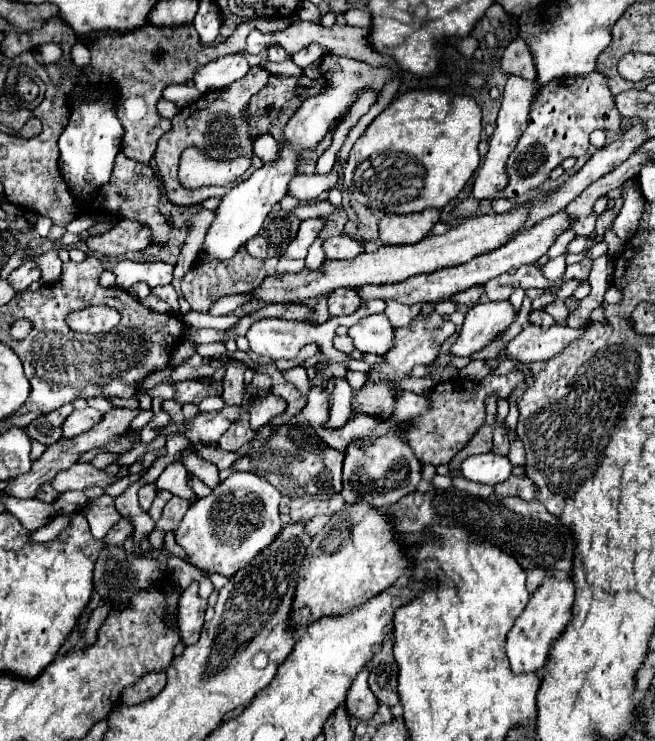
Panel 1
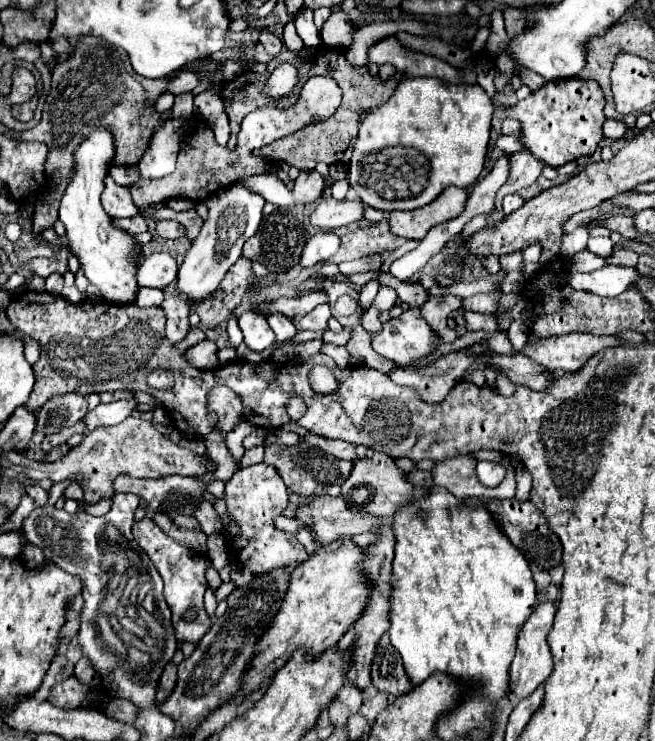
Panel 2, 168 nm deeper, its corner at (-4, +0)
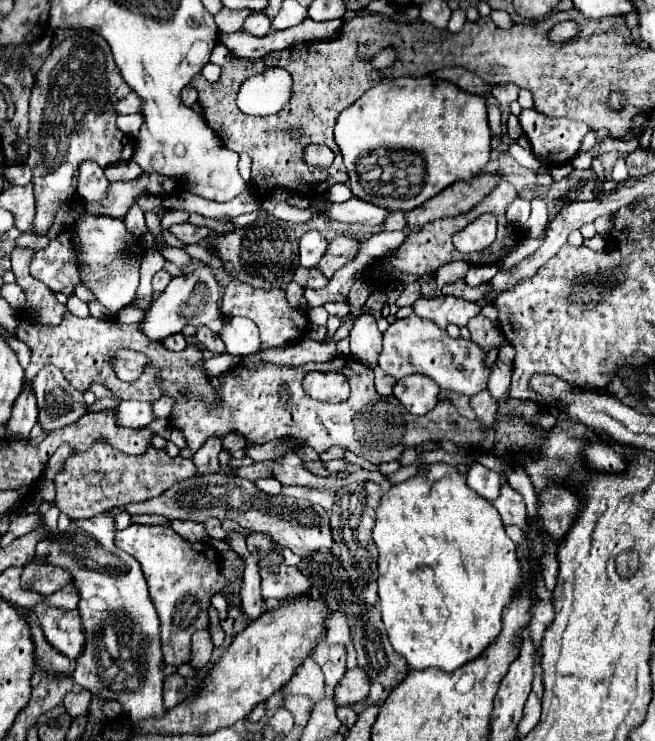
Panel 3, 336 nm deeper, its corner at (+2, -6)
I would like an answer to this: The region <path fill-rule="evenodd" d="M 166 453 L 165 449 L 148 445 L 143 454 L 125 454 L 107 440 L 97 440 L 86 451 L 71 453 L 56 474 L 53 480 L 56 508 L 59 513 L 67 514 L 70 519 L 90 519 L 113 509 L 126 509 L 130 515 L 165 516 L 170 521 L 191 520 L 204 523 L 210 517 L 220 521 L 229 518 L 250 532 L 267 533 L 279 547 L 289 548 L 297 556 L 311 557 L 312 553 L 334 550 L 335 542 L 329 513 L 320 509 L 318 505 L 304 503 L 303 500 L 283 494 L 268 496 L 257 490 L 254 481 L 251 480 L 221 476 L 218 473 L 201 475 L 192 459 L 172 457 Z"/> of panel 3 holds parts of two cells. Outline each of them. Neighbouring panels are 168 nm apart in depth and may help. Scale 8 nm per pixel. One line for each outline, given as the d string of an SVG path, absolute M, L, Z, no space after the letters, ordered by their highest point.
M97 440L86 451L71 453L56 474L56 508L70 519L90 519L109 510L125 509L132 502L154 498L174 483L200 474L192 459L166 453L165 449L148 445L143 454L125 454L107 440Z
M218 473L207 475L197 475L181 482L176 482L162 494L148 498L141 502L132 502L126 505L126 511L130 515L160 515L168 520L191 520L191 522L204 523L205 520L217 518L222 521L229 518L238 523L242 528L250 532L263 532L271 536L279 547L289 548L295 555L301 557L311 557L312 553L334 550L335 542L333 540L332 527L330 526L329 513L320 509L316 504L304 503L303 500L297 500L286 495L268 496L257 490L254 481L242 478L232 478L230 476L221 476Z

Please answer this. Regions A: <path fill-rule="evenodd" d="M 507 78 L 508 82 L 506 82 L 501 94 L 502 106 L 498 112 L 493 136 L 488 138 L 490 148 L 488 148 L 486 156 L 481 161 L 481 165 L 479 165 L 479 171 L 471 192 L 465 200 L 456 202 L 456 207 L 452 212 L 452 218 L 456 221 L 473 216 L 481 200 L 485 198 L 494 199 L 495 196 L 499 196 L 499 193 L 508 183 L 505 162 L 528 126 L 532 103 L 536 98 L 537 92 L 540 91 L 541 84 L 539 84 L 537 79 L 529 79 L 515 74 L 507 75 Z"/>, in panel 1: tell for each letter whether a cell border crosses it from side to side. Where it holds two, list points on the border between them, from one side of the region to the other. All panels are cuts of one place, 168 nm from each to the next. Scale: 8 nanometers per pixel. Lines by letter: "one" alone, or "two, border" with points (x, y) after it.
A: one

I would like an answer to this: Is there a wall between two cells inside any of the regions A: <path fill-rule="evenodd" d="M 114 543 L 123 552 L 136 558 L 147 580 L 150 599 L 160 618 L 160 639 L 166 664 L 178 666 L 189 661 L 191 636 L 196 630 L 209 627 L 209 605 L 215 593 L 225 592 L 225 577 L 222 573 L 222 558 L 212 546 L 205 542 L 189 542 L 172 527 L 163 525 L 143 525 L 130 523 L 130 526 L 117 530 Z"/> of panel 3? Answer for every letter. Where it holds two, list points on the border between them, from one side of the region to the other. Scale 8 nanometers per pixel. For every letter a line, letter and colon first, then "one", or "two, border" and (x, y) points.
A: one

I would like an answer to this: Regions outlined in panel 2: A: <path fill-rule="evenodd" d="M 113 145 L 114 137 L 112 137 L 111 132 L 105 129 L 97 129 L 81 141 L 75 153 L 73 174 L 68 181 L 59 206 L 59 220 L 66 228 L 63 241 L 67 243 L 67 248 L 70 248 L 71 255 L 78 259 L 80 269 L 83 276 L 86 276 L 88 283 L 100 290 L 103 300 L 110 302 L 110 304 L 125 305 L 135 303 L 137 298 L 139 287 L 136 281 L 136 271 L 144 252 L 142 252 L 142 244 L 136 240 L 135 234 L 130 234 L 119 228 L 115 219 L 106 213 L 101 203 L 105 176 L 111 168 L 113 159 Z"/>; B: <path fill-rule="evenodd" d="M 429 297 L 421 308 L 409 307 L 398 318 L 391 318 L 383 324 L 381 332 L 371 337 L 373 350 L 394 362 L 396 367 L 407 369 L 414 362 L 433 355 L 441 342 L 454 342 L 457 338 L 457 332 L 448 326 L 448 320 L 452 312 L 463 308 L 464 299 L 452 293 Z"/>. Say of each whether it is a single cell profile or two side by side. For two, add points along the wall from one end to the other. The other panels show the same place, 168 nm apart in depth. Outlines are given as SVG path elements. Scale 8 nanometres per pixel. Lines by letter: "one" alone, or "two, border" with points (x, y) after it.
A: one
B: two, border (421, 308), (420, 314), (423, 319), (441, 341)

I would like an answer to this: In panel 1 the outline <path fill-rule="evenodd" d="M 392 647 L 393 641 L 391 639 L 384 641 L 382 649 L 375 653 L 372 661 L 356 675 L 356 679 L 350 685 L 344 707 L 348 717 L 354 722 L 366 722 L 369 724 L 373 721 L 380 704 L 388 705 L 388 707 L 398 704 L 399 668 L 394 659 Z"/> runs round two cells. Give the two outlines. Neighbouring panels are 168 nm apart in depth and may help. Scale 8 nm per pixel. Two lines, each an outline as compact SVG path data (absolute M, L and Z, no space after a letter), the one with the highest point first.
M384 641L382 649L379 649L372 661L369 662L368 685L370 691L376 696L379 704L396 706L399 702L398 677L399 668L393 656L393 641Z
M365 667L356 675L348 689L345 710L354 722L371 723L378 711L379 702L368 685L369 669Z

